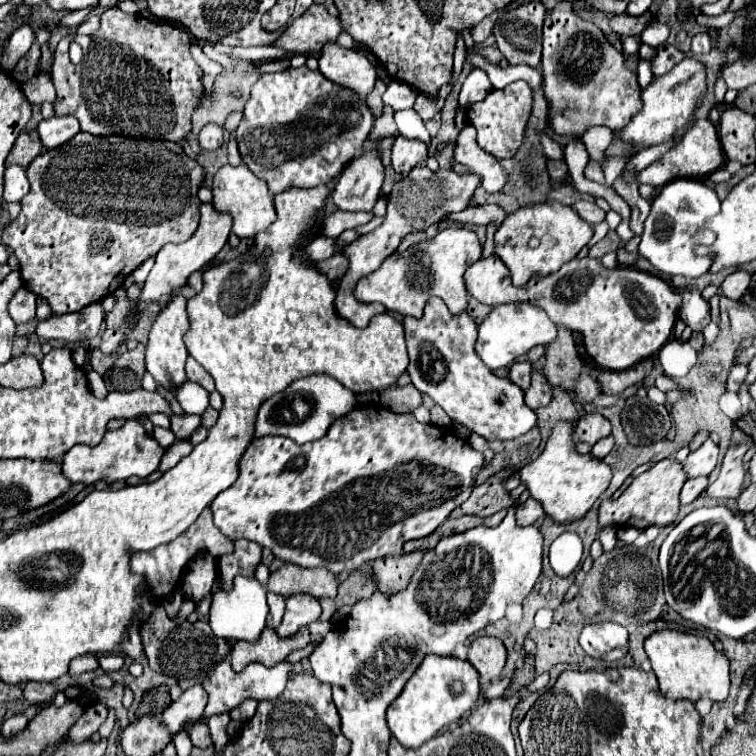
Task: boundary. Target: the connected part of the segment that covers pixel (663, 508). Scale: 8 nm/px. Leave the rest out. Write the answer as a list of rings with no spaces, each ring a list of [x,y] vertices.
[[[662,459],[654,463],[648,471],[644,471],[640,477],[636,477],[630,487],[614,501],[606,499],[600,505],[600,527],[606,525],[628,525],[636,529],[644,529],[648,525],[666,527],[676,521],[678,515],[678,495],[686,481],[686,473],[682,465],[676,459]]]

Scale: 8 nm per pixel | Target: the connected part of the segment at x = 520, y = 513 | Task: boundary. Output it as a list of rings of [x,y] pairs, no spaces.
[[[532,497],[526,503],[518,503],[518,507],[516,507],[516,521],[522,527],[534,525],[542,515],[544,515],[542,505],[536,499],[532,499]]]

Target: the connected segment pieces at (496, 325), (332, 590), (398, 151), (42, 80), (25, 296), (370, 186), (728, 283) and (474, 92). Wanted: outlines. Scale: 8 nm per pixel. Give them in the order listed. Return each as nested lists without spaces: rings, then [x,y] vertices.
[[[530,303],[498,305],[492,309],[486,321],[478,327],[476,351],[478,351],[478,357],[490,369],[502,369],[502,367],[510,367],[516,357],[528,353],[532,347],[550,345],[556,339],[556,335],[558,335],[558,327],[550,321],[544,309]]]
[[[286,565],[270,575],[268,591],[278,593],[282,597],[308,593],[316,599],[322,599],[322,597],[336,597],[338,583],[334,575],[322,567],[304,569],[298,565]]]
[[[396,137],[392,147],[392,167],[398,175],[408,175],[416,165],[424,163],[428,157],[428,145],[422,141]]]
[[[46,73],[32,77],[30,81],[21,85],[21,89],[30,103],[54,103],[56,101],[56,91],[54,91],[52,79]]]
[[[26,287],[18,289],[18,293],[10,301],[10,315],[16,323],[28,323],[36,317],[36,295]]]
[[[364,153],[342,171],[334,191],[332,203],[344,211],[372,211],[384,181],[384,165],[378,155]]]
[[[738,269],[738,271],[734,271],[732,275],[728,275],[728,277],[724,279],[724,283],[722,283],[722,293],[724,293],[728,299],[732,299],[732,301],[742,301],[744,293],[746,293],[746,289],[748,289],[748,285],[750,285],[750,279],[752,279],[752,275],[750,275],[748,271]]]
[[[474,69],[460,91],[460,107],[470,107],[476,101],[482,101],[482,97],[486,97],[492,91],[492,83],[488,79],[488,75],[482,69]]]

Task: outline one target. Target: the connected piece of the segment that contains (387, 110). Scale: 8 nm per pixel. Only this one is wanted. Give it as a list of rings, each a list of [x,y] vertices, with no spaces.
[[[384,107],[382,115],[374,119],[374,127],[368,135],[370,143],[376,143],[382,137],[394,137],[396,135],[396,123],[394,123],[394,109],[392,107]]]

